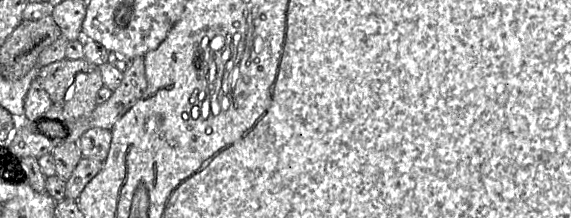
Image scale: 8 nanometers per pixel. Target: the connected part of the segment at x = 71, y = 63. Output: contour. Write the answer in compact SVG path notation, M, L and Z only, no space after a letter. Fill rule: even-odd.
M65 58L41 67L37 79L48 94L52 105L62 106L69 97L76 76L92 67L85 58Z

